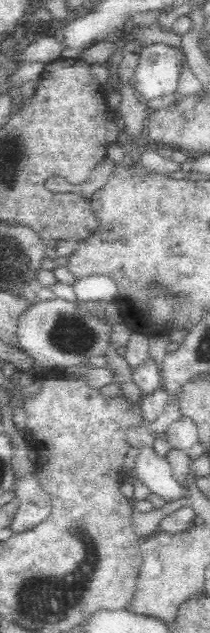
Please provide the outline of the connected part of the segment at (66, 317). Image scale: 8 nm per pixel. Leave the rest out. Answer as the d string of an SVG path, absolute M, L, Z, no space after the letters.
M57 297L38 300L20 312L16 322L16 346L34 358L39 371L66 369L80 362L86 363L90 356L106 350L108 325L109 322L97 316L89 305L70 303Z

